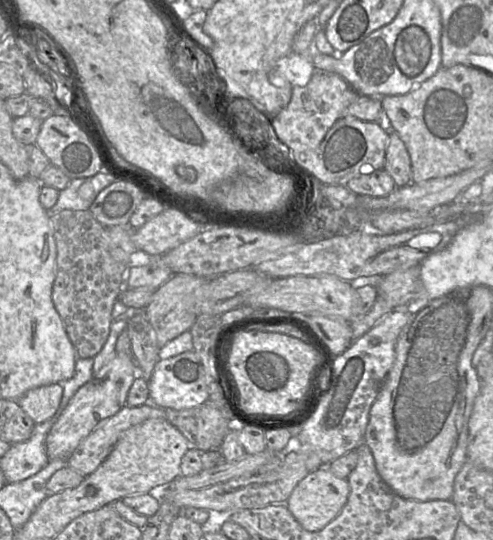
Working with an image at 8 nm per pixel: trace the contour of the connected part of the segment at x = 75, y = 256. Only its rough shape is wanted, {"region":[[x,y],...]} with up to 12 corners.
{"region":[[89,210],[51,216],[53,303],[77,359],[108,339],[129,266]]}

